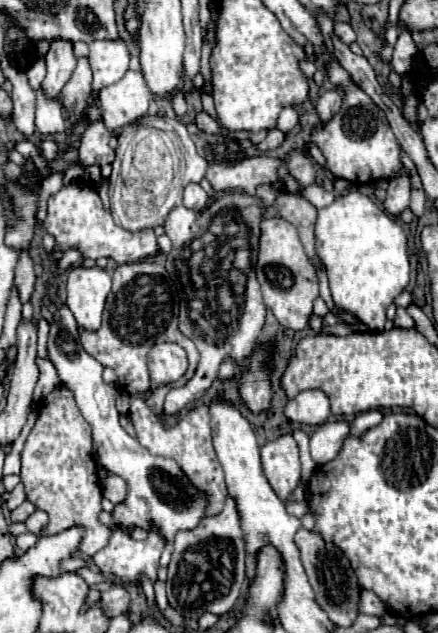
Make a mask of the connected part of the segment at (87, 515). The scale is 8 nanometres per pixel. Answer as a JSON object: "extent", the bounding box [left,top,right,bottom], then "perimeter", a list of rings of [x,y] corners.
{"extent":[20,388,112,556],"perimeter":[[[54,388],[38,404],[38,418],[24,442],[20,460],[20,478],[26,488],[26,498],[50,516],[50,524],[42,534],[54,534],[62,532],[62,528],[70,528],[70,524],[82,524],[88,528],[82,552],[86,556],[94,556],[102,550],[110,542],[112,528],[98,520],[102,512],[102,488],[98,488],[96,462],[92,456],[92,426],[80,414],[74,394],[68,388]]]}

